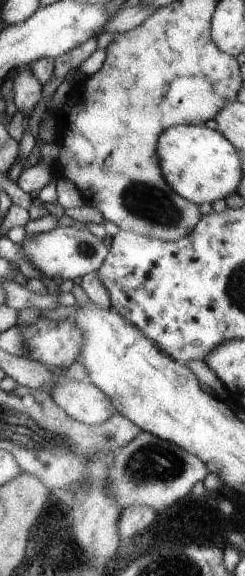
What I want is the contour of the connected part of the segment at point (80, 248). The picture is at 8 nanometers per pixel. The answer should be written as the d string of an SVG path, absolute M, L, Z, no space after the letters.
M58 226L49 232L28 236L19 245L25 258L44 276L60 277L62 280L78 279L91 271L97 271L102 265L108 246L90 231L80 231L74 227Z

